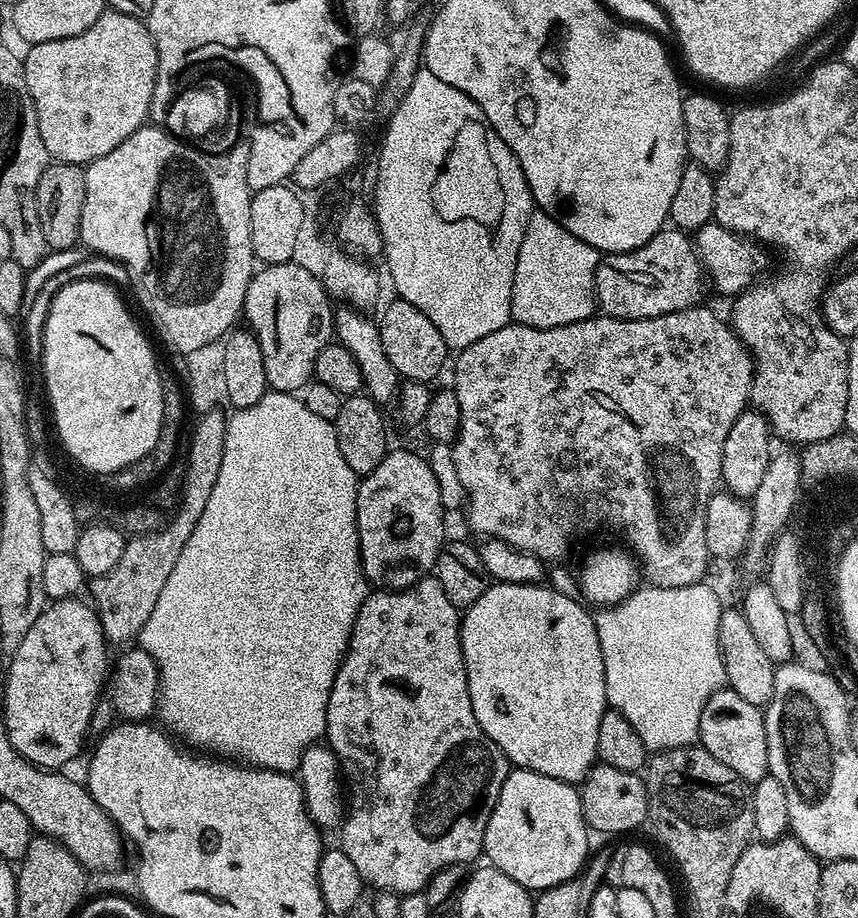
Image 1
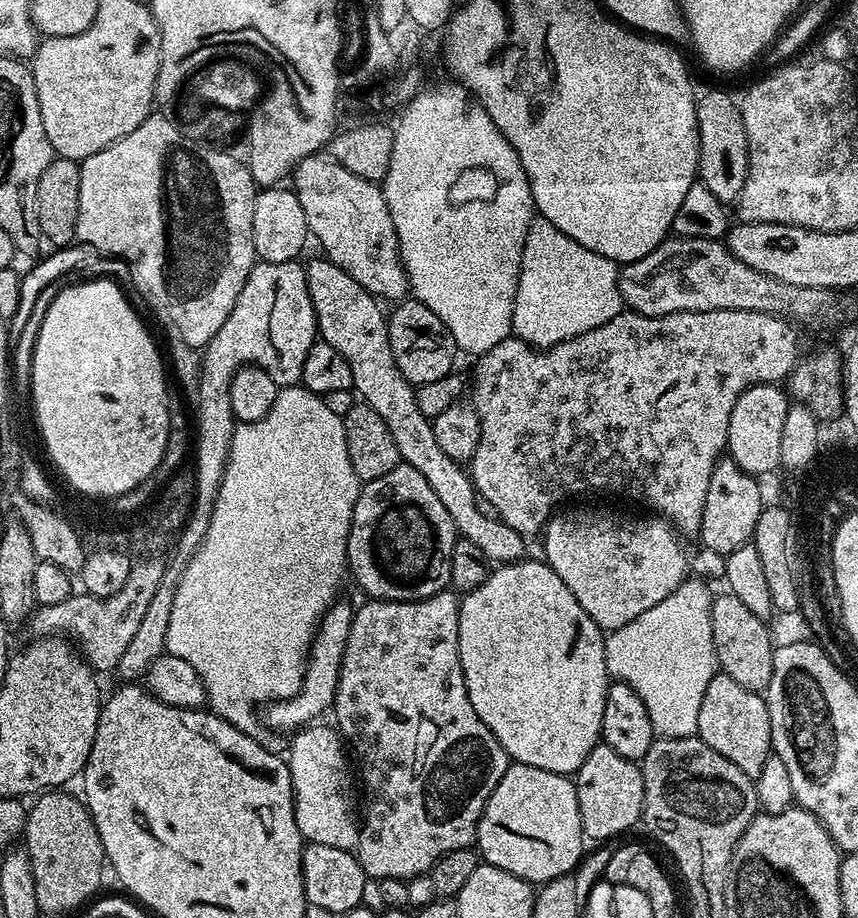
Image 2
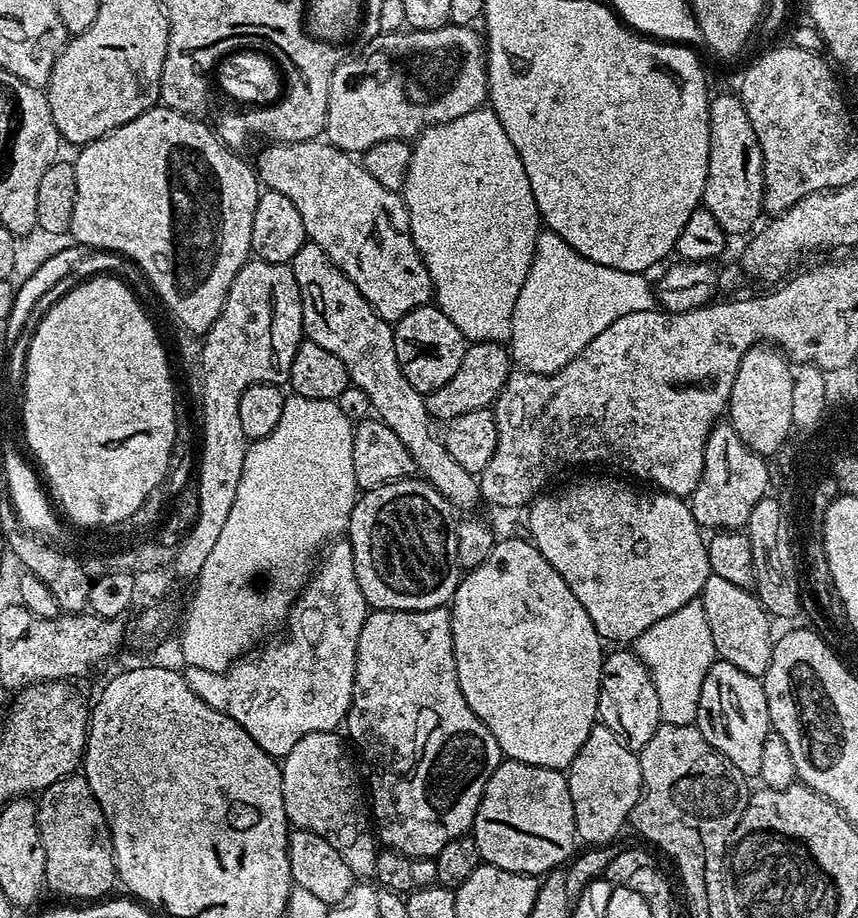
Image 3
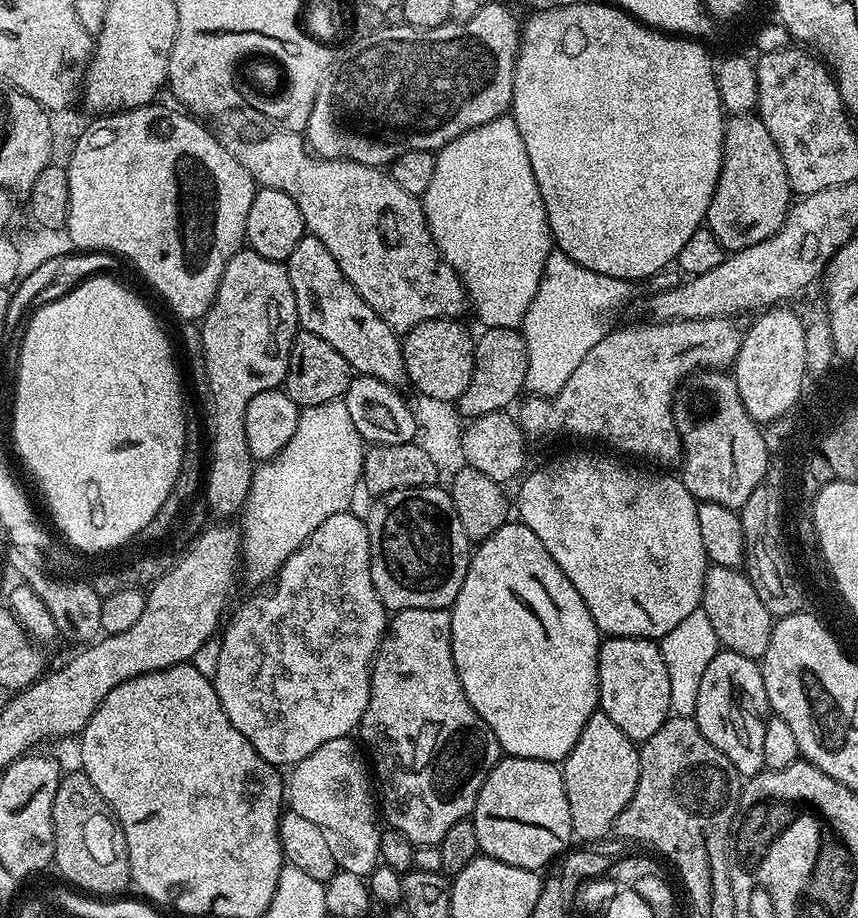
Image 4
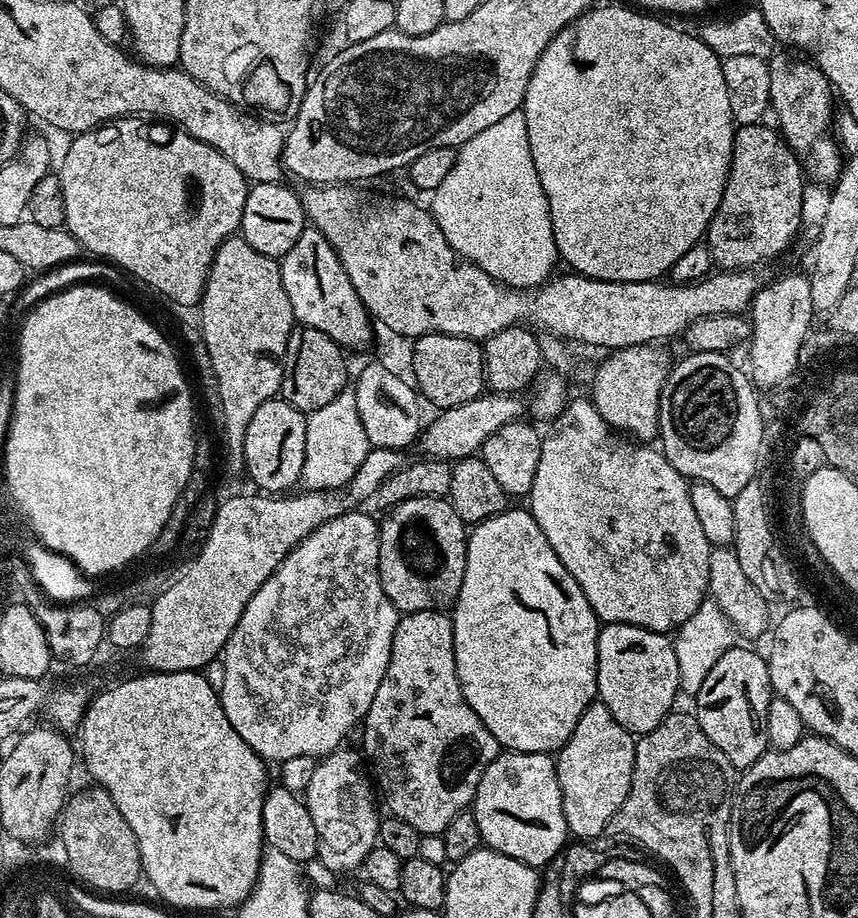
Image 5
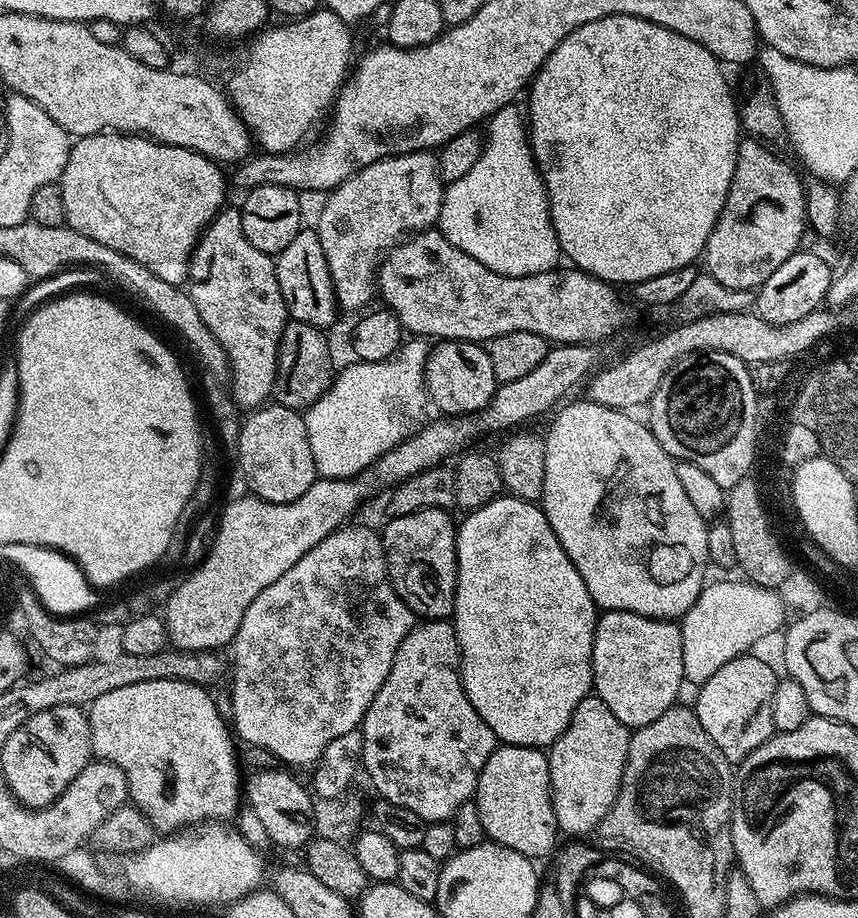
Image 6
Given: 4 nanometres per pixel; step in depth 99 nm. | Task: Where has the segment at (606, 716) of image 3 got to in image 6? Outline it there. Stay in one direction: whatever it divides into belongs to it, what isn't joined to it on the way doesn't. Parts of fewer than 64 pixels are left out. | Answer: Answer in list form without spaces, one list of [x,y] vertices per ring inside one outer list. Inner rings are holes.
[[[614,610],[599,613],[594,642],[592,643],[592,687],[595,695],[610,706],[610,714],[618,718],[629,730],[650,726],[654,718],[666,714],[677,703],[676,695],[680,687],[685,687],[684,667],[682,666],[682,634],[679,623],[671,620],[655,620],[642,614]]]

